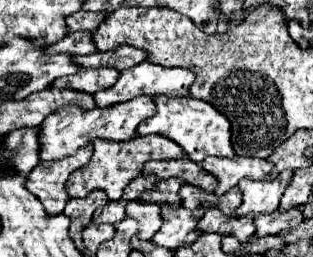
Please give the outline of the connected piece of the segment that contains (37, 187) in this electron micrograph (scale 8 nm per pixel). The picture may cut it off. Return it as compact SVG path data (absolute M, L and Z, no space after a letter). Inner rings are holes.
M87 143L75 155L51 163L39 163L29 173L27 189L39 197L39 201L43 203L49 215L57 215L65 209L67 201L71 199L65 189L65 183L75 169L83 167L89 161L91 153L93 153L93 145Z

